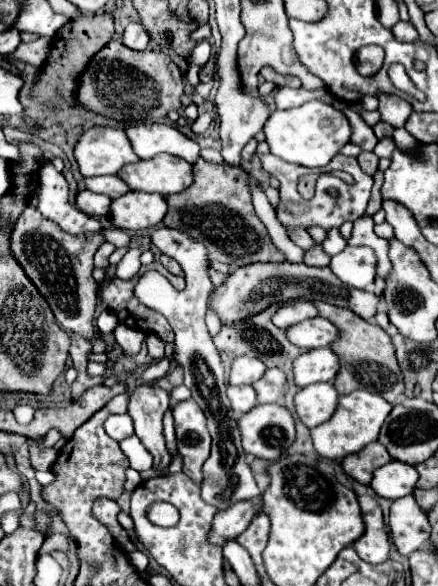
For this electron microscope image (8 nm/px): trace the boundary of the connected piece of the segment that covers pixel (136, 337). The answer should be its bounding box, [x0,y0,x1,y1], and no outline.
[114,323,146,355]

